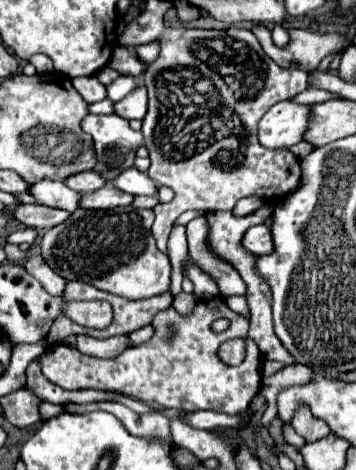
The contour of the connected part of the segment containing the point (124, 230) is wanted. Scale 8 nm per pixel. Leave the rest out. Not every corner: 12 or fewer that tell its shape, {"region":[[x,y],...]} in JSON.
{"region":[[77,209],[45,263],[125,299],[169,291],[153,211]]}

